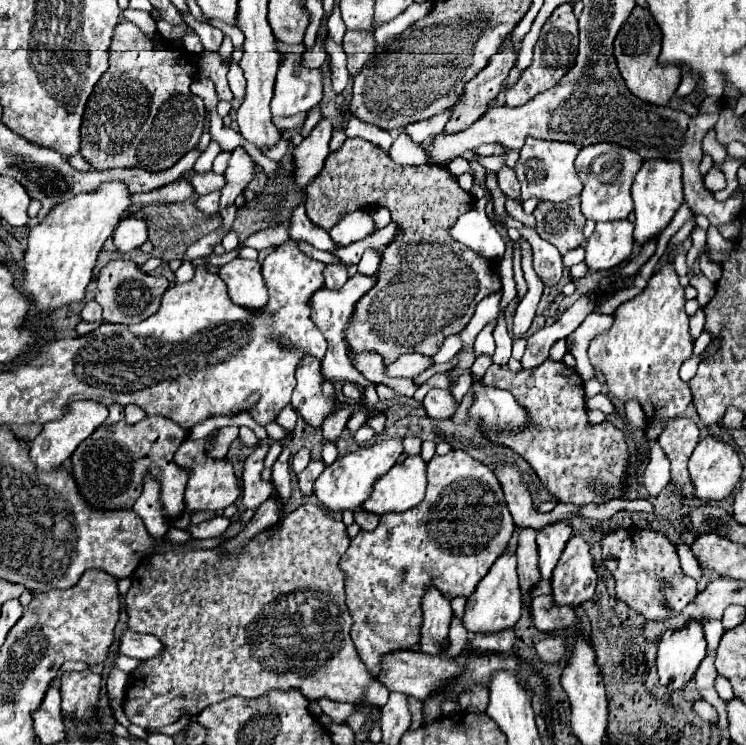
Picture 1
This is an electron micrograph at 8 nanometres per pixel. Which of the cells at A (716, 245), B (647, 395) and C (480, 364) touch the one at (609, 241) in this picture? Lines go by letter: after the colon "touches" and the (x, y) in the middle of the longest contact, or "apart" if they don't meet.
A: apart
B: apart
C: apart

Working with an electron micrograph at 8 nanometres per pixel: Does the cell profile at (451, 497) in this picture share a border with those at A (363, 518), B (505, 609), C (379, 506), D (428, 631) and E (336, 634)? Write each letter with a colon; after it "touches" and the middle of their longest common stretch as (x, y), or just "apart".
A: touches (372, 529)
B: touches (486, 573)
C: touches (415, 505)
D: touches (421, 607)
E: touches (350, 614)

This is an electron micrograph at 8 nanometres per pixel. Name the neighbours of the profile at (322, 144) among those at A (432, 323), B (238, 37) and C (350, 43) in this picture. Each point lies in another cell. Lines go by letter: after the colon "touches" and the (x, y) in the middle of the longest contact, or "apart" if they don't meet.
A: touches (324, 162)
B: apart
C: apart

